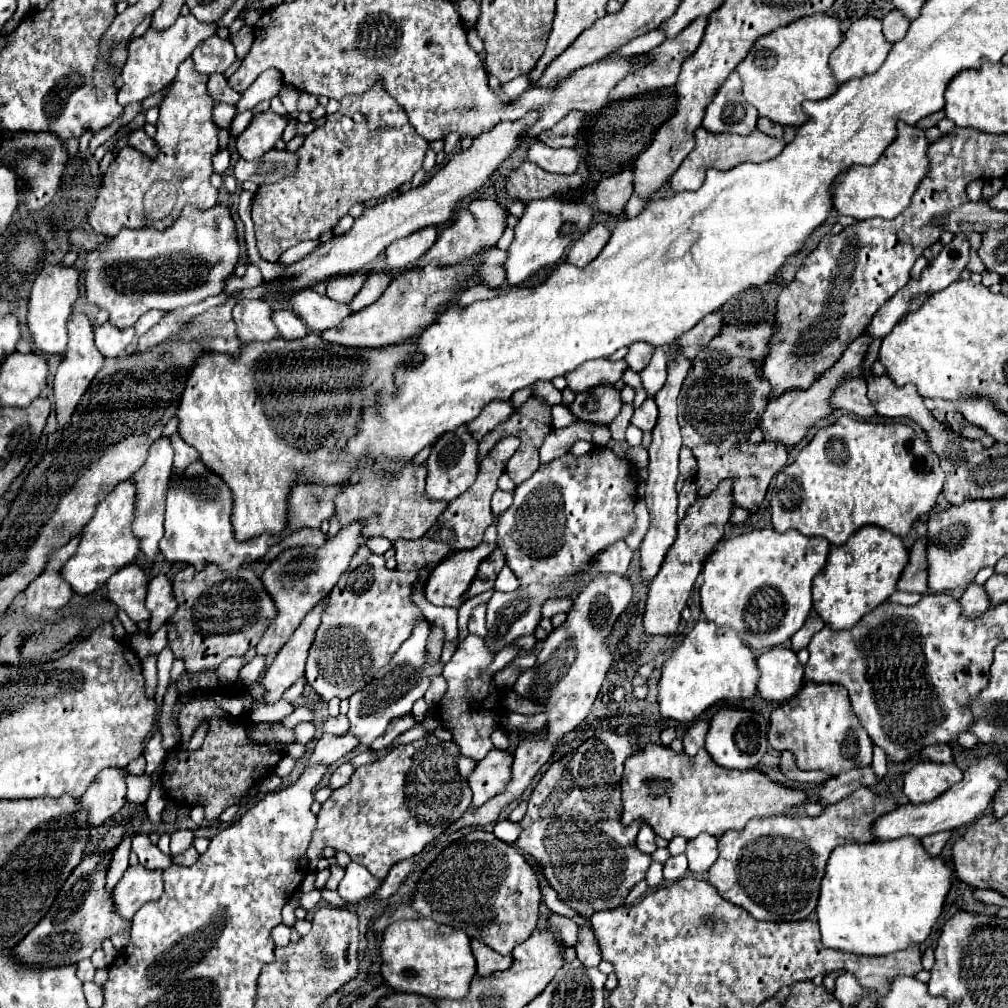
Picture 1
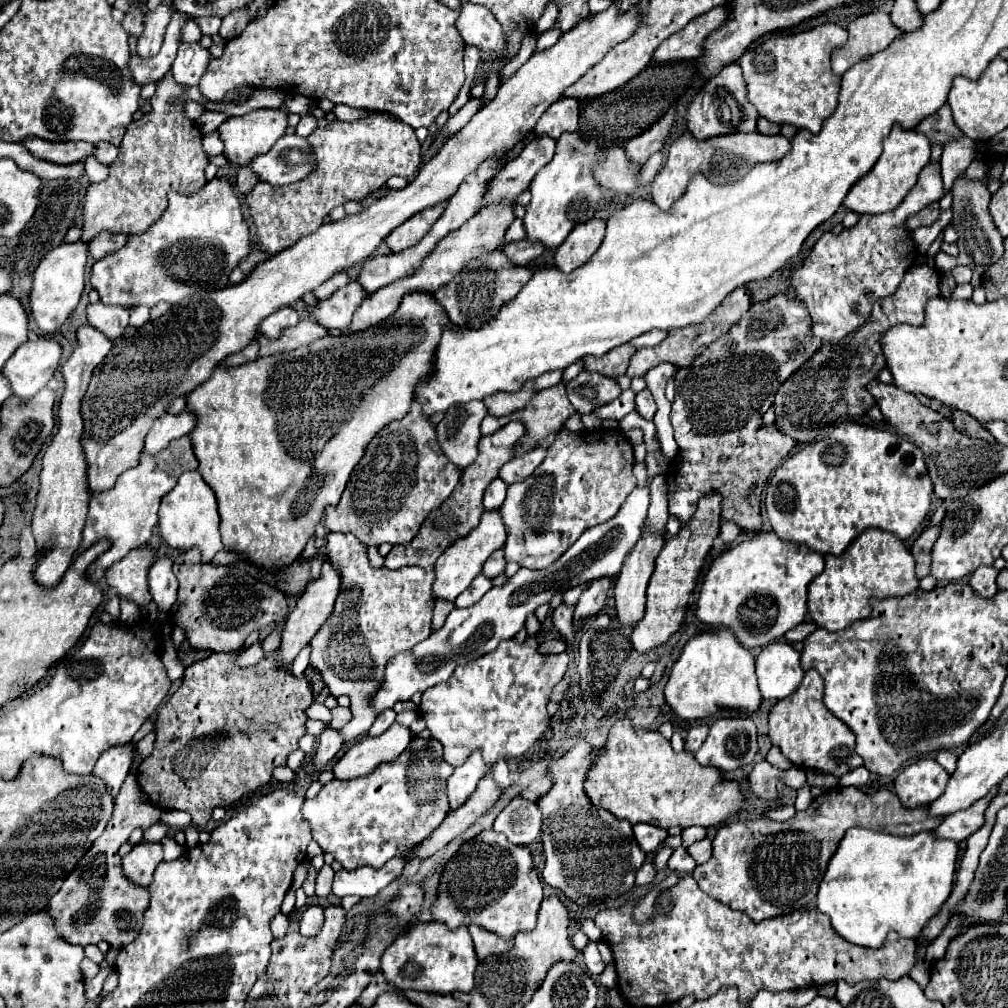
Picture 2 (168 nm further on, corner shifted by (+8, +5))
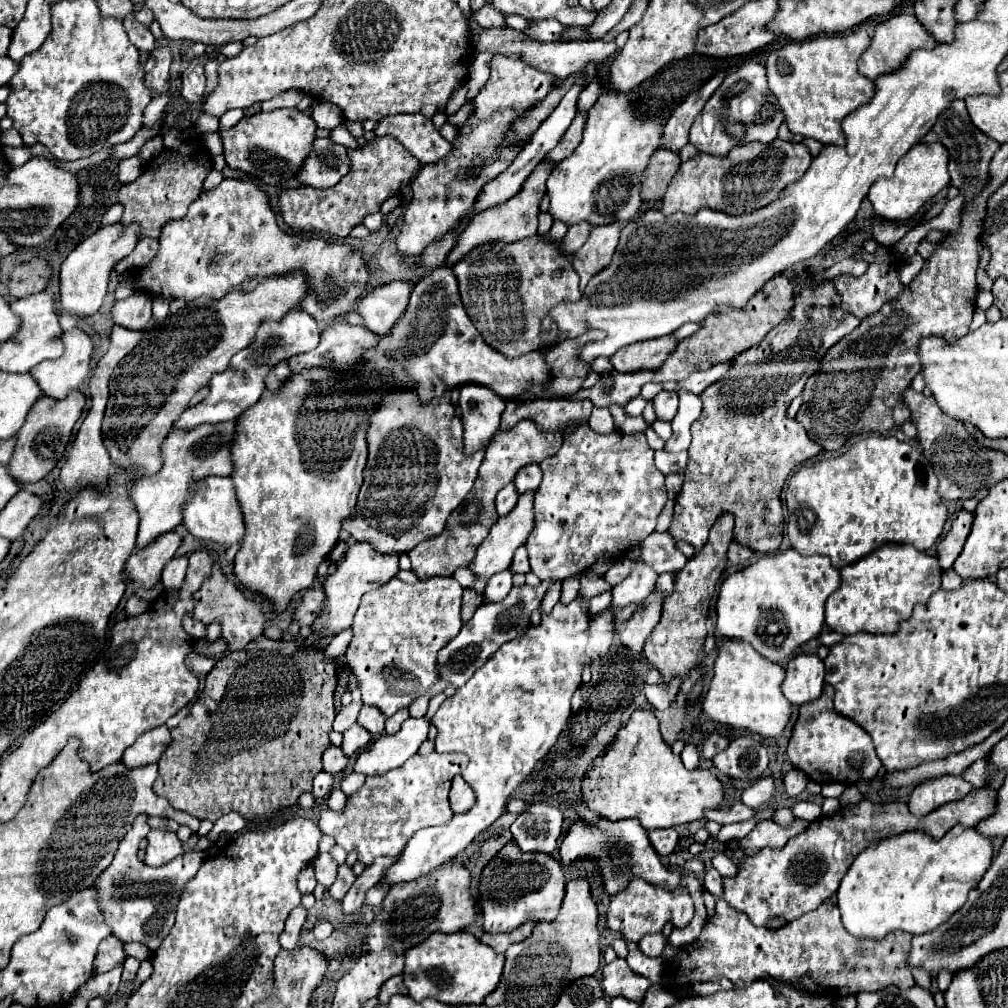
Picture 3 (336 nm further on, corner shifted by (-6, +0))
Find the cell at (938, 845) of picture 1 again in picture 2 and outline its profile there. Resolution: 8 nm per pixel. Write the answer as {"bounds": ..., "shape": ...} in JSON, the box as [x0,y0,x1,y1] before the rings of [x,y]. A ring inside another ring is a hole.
{"bounds":[935,787,999,841],"shape":[[[999,787],[989,791],[989,795],[985,795],[985,799],[979,799],[977,803],[973,803],[973,807],[967,807],[965,811],[957,811],[957,813],[949,815],[935,829],[937,837],[953,839],[953,841],[965,841],[969,835],[973,835],[985,823],[985,811],[987,811],[991,799],[997,795],[997,791],[999,791]]]}

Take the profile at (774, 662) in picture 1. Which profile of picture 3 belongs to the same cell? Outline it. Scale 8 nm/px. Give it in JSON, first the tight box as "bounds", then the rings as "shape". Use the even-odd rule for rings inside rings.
{"bounds":[781,654,825,706],"shape":[[[797,654],[785,666],[785,680],[781,684],[783,696],[793,704],[801,706],[819,698],[823,690],[825,668],[815,654]]]}

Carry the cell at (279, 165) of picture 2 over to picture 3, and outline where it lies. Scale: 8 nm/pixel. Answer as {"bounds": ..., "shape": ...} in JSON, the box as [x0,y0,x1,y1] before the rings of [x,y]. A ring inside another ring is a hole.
{"bounds":[295,138,349,188],"shape":[[[315,138],[311,154],[303,162],[303,168],[295,174],[301,184],[313,188],[331,188],[349,172],[347,148],[333,144],[329,138]]]}

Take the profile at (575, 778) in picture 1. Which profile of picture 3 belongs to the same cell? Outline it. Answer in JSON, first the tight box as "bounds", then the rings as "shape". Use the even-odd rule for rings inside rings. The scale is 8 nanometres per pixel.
{"bounds":[559,818,707,948],"shape":[[[599,818],[595,822],[575,820],[569,826],[569,832],[559,848],[559,856],[561,856],[563,866],[569,866],[581,858],[591,858],[595,864],[599,864],[599,872],[601,872],[601,880],[603,880],[603,888],[605,888],[607,896],[623,892],[623,888],[627,888],[627,884],[633,878],[643,878],[649,884],[661,886],[667,890],[675,890],[677,886],[685,886],[687,892],[691,892],[691,898],[695,902],[695,916],[687,924],[687,928],[673,928],[669,934],[669,942],[671,942],[671,946],[681,948],[699,936],[701,926],[707,918],[707,910],[705,910],[703,896],[701,896],[701,888],[703,888],[701,882],[693,874],[685,874],[685,878],[683,878],[681,874],[667,870],[661,864],[659,854],[651,848],[651,842],[647,838],[647,830],[639,824],[639,820],[619,820],[619,822],[611,822],[607,818]]]}

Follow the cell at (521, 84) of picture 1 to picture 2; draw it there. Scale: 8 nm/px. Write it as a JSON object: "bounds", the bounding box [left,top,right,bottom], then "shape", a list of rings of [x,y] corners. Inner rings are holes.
{"bounds":[537,27,563,49],"shape":[[[551,27],[551,29],[543,31],[543,33],[539,33],[537,49],[549,49],[551,45],[555,45],[561,39],[561,35],[563,35],[563,31],[559,31],[557,27]]]}

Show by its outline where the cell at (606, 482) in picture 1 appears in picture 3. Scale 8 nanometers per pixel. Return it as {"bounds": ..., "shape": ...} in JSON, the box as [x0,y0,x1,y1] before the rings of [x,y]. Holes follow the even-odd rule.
{"bounds":[527,424,667,580],"shape":[[[587,424],[573,430],[563,438],[561,450],[541,462],[543,482],[535,492],[533,514],[535,524],[527,538],[527,552],[531,562],[531,572],[541,580],[565,580],[583,572],[587,564],[595,560],[595,556],[603,552],[627,552],[627,548],[639,546],[657,524],[657,516],[667,502],[665,492],[665,476],[653,464],[653,450],[649,448],[645,434],[637,432],[633,436],[611,432],[597,434]]]}

